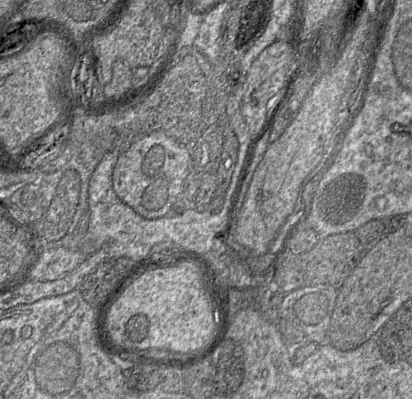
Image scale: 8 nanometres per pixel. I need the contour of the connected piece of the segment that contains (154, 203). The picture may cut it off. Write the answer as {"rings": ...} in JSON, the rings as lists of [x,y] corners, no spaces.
{"rings":[[[153,131],[151,133],[148,133],[146,135],[142,135],[136,138],[126,151],[120,153],[113,170],[113,189],[117,194],[117,196],[119,197],[119,199],[123,203],[131,207],[139,215],[141,215],[146,219],[156,219],[156,218],[165,216],[168,213],[168,211],[170,210],[172,205],[175,203],[175,201],[177,200],[177,198],[179,197],[182,191],[184,180],[192,170],[193,169],[192,169],[192,158],[190,153],[190,146],[180,143],[174,138],[166,135],[163,131]]]}

